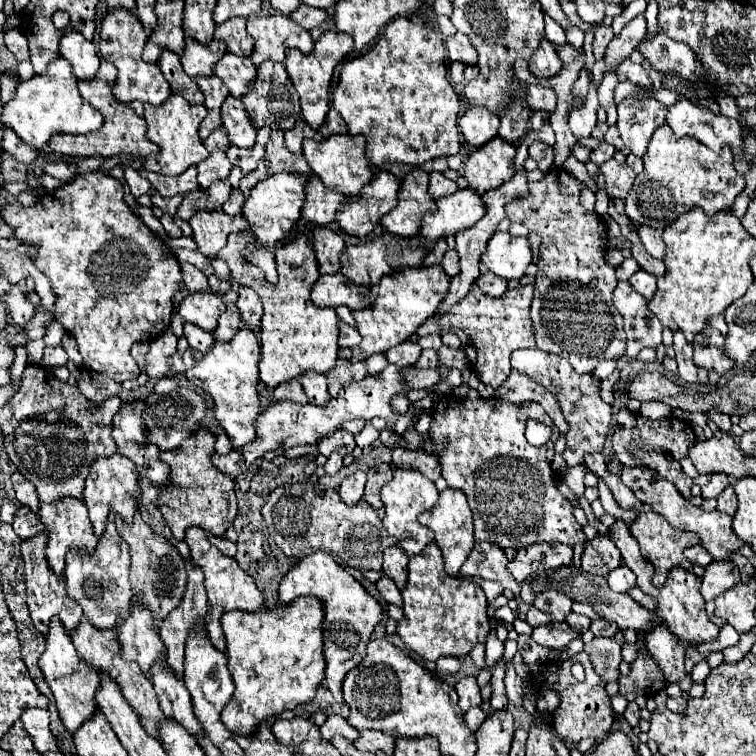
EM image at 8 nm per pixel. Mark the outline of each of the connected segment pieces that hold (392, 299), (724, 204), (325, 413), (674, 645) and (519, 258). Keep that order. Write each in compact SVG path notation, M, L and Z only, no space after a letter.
M431 266L431 268L397 270L381 278L377 286L371 286L369 306L365 308L367 312L365 314L361 314L361 310L353 312L353 318L357 322L355 328L361 334L363 342L353 348L351 362L367 360L375 352L385 354L389 348L409 340L415 334L415 330L421 326L421 322L425 322L437 312L439 304L447 296L449 280L451 278L445 274L441 266Z
M665 124L653 132L653 138L643 154L645 172L635 178L633 188L625 196L625 214L635 224L647 224L651 228L667 228L679 214L699 206L705 214L725 212L733 206L733 200L743 192L745 178L733 168L733 152L729 146L721 154L715 154L695 138L677 138Z
M389 364L379 376L367 376L361 382L351 382L349 386L343 386L339 396L335 400L331 398L327 406L315 406L315 404L305 404L303 406L303 404L297 404L297 402L277 402L273 406L267 406L259 414L259 418L257 418L257 438L249 446L233 448L225 456L219 456L217 452L213 452L213 464L221 472L235 478L241 472L245 472L265 452L275 450L279 446L293 448L293 446L299 446L299 444L317 444L325 436L339 430L345 420L355 420L355 418L371 420L375 416L389 418L391 416L391 398L395 394L407 394L407 386L403 382L401 368Z
M657 626L657 630L647 634L647 648L653 658L659 662L665 680L679 684L683 692L693 686L691 676L685 670L685 650L689 644L675 638L665 626Z
M495 232L493 238L489 240L487 244L487 250L485 254L481 256L481 262L491 270L495 272L497 276L501 278L523 278L525 276L525 268L531 264L533 260L533 254L531 254L531 242L527 238L517 238L517 236L511 236L509 232Z

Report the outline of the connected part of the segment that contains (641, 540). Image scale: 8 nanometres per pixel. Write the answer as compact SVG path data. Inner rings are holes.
M643 510L643 512L637 516L637 520L629 526L629 532L631 532L633 538L637 540L641 556L643 556L649 564L653 564L653 568L655 568L655 574L653 574L653 578L651 578L653 586L663 586L665 580L667 580L667 574L671 572L671 568L677 568L677 566L681 566L681 568L685 568L685 570L691 568L689 560L683 556L683 550L689 548L689 546L699 544L699 538L697 538L695 534L691 534L691 532L677 530L677 528L669 526L669 522L667 522L665 518L661 518L661 514L653 512L653 510Z

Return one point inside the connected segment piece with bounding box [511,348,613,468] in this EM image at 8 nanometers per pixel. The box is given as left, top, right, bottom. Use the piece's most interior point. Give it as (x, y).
(589, 417)

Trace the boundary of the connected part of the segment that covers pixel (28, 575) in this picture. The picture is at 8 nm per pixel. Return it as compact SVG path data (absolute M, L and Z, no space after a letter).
M37 534L37 536L21 542L21 558L25 562L25 586L27 586L27 604L31 610L31 620L43 636L47 636L47 632L49 632L51 618L59 618L61 624L65 626L65 630L69 630L69 634L73 634L73 630L77 630L77 626L83 618L83 612L81 612L81 606L77 606L77 602L73 602L73 598L67 596L63 578L55 578L55 574L49 572L49 566L45 564L45 546L47 546L45 534Z

